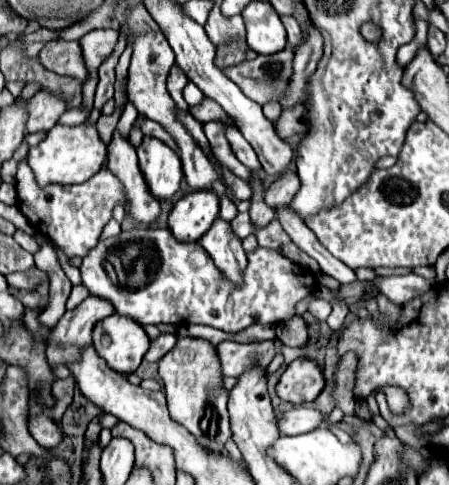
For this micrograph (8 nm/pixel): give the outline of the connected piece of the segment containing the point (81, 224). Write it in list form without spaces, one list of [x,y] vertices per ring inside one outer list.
[[[26,159],[18,165],[16,175],[16,193],[18,209],[26,215],[32,227],[48,237],[68,259],[86,257],[88,251],[98,243],[104,225],[112,219],[112,209],[116,203],[124,203],[122,183],[108,171],[100,169],[92,179],[80,185],[50,185],[38,187],[32,175],[32,169],[26,165]]]

